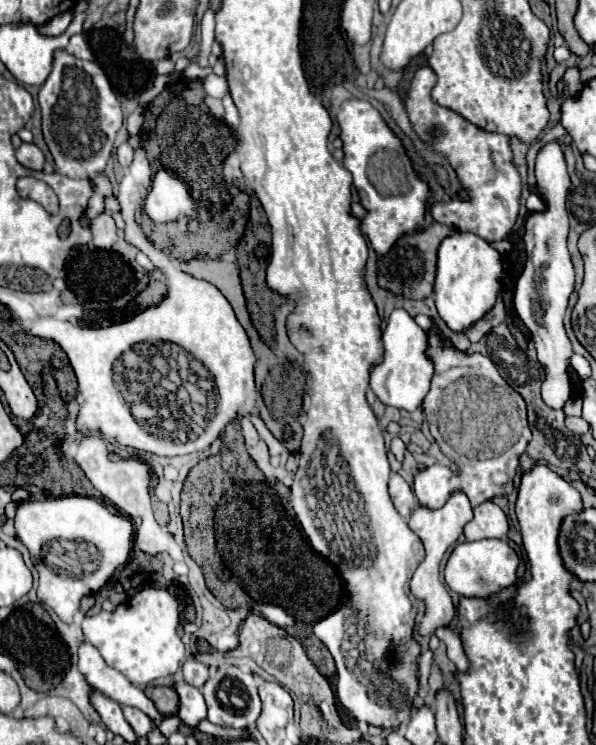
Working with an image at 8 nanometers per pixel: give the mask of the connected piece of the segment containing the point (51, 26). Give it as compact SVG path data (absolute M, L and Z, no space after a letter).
M64 12L64 14L58 14L56 18L52 18L46 26L42 26L42 28L38 28L42 34L48 34L48 36L58 36L58 34L62 34L66 28L68 28L68 24L72 22L72 18L74 18L74 12Z

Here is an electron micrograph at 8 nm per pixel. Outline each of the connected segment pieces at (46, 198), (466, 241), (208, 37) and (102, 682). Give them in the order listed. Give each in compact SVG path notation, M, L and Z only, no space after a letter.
M24 176L18 180L16 190L22 198L34 200L38 204L42 204L50 214L56 214L59 209L59 201L54 190L41 180L37 180L32 176Z
M454 232L442 240L438 248L438 268L434 282L434 300L440 318L454 332L464 332L472 322L480 320L496 302L500 290L500 254L480 236L472 232Z
M208 8L202 16L202 22L200 22L200 32L202 32L202 44L200 44L200 66L206 68L208 66L208 52L210 52L210 46L214 42L214 10Z
M82 644L80 646L78 668L86 676L90 686L96 688L98 692L106 694L108 698L112 698L112 700L116 700L120 704L128 704L128 706L140 708L156 724L160 724L166 718L164 714L160 714L154 708L154 702L144 694L144 690L138 688L138 686L132 686L132 682L128 682L128 678L124 678L120 672L112 670L100 658L100 654L98 654L98 650L94 646L90 646L90 644Z

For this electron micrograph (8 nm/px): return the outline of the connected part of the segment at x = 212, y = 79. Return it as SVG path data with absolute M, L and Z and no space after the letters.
M208 74L208 76L204 78L204 90L206 90L206 94L208 94L208 96L222 98L222 96L228 92L226 78L216 76L216 74Z

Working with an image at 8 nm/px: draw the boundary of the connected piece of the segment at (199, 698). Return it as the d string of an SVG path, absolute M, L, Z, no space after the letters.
M174 682L172 688L180 696L178 716L182 718L184 724L196 726L202 718L206 718L206 702L200 688L188 686L188 682Z

